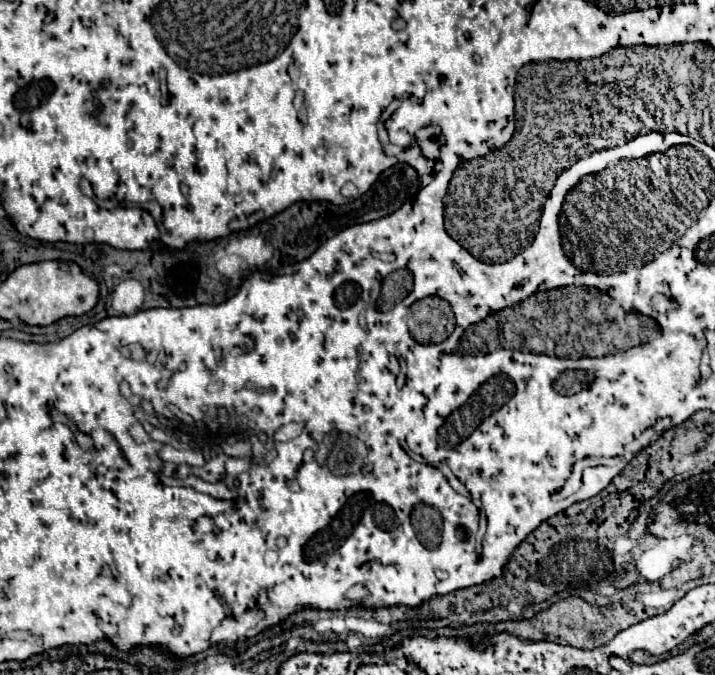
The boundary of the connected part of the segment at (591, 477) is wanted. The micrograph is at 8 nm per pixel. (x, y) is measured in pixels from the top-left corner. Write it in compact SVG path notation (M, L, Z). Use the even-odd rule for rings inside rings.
M595 466L595 468L585 468L582 475L581 492L577 494L577 498L589 498L589 494L597 494L601 492L617 474L621 472L621 468L613 468L613 466Z

